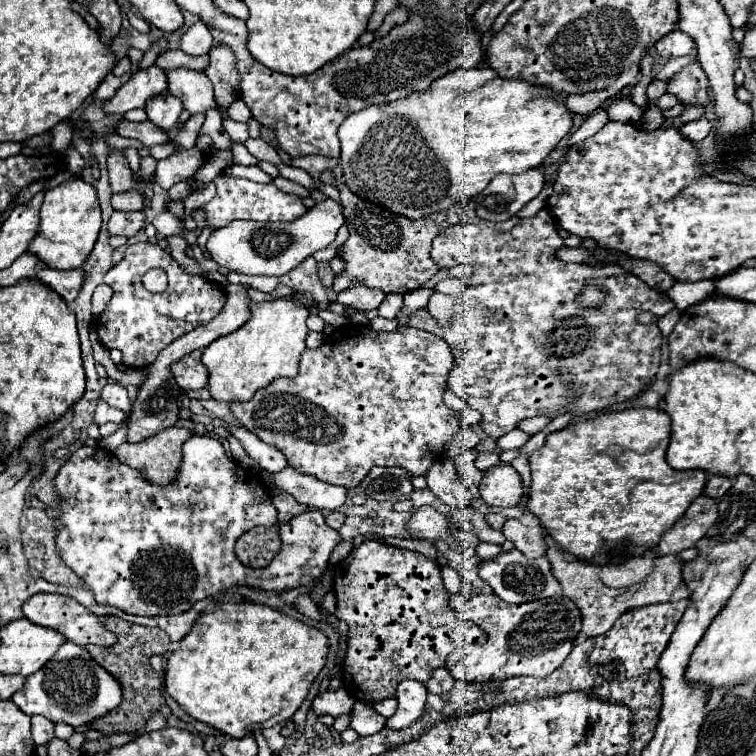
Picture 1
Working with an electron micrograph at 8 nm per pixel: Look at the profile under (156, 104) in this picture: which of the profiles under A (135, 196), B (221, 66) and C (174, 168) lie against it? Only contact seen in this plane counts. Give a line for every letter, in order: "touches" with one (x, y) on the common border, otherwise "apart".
A: apart
B: apart
C: apart

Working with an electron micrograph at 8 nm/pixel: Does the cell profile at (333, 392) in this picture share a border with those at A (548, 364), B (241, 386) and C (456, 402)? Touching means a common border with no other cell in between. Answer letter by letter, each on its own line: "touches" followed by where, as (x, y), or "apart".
A: touches (444, 342)
B: touches (272, 381)
C: touches (446, 403)

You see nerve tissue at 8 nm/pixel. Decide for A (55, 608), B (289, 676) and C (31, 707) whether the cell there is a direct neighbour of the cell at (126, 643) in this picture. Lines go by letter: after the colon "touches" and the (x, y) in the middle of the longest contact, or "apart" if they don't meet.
A: touches (108, 630)
B: touches (163, 684)
C: touches (114, 676)

